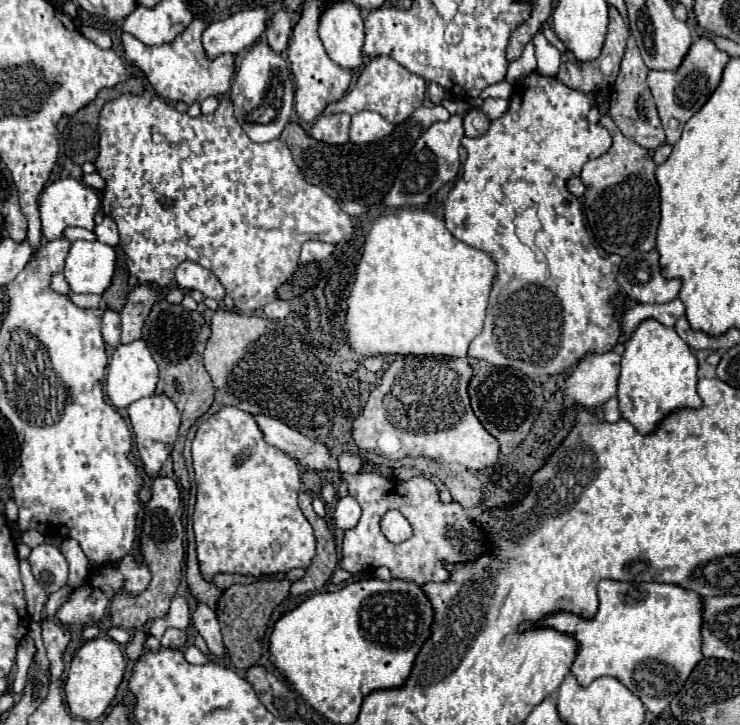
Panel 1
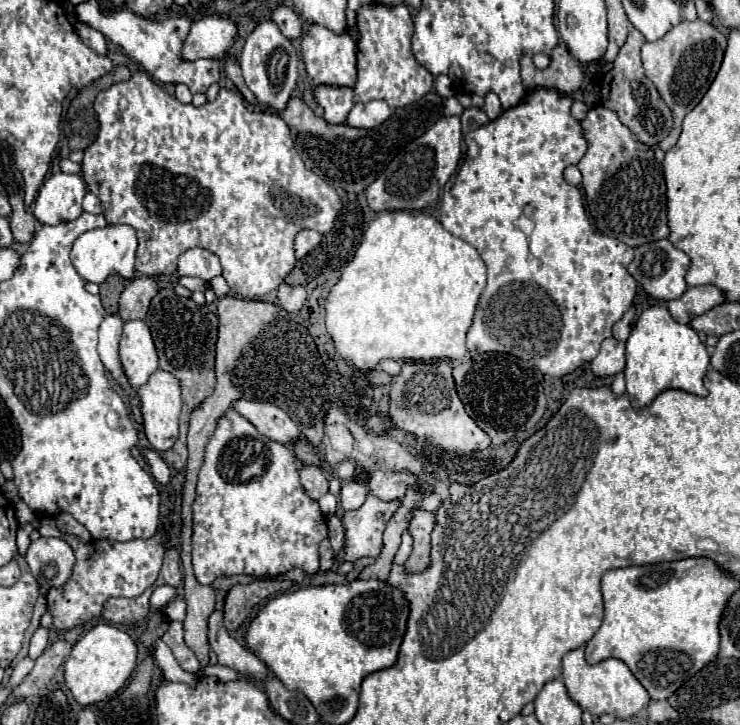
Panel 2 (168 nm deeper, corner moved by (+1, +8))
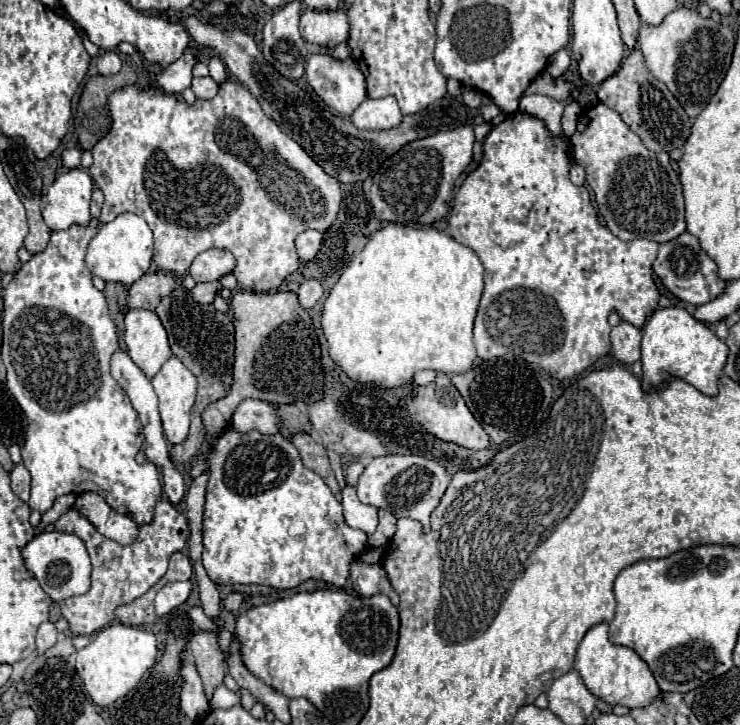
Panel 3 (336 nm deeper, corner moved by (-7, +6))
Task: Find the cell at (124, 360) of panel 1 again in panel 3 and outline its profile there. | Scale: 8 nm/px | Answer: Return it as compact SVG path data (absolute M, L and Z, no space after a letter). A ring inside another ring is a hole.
M134 308L124 318L124 344L134 364L152 378L172 356L168 334L156 312Z

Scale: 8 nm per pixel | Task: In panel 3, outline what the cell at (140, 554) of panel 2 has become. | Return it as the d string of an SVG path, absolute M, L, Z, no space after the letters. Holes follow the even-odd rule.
M162 496L156 502L154 508L154 518L148 524L138 526L138 538L130 546L120 546L114 540L102 536L86 516L82 516L76 508L70 508L60 520L54 524L56 530L60 532L70 532L76 534L84 540L90 558L92 558L92 588L84 596L72 596L60 602L62 616L70 624L70 632L74 636L84 634L92 636L94 632L102 630L114 620L114 610L122 604L130 604L136 598L140 598L144 592L148 592L166 572L168 568L168 558L170 554L182 550L188 540L188 520L174 510L170 500Z

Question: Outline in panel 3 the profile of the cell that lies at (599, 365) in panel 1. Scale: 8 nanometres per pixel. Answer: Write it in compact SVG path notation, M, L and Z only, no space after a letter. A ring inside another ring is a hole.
M620 322L616 328L612 328L610 340L612 340L614 356L622 364L634 364L636 360L640 360L640 340L642 340L640 328L628 322Z

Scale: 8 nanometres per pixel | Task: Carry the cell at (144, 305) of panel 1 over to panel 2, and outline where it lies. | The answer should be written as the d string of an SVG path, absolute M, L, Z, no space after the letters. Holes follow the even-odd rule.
M136 276L130 280L130 284L124 288L120 296L120 318L124 322L128 320L144 320L150 300L156 296L158 284L150 276Z

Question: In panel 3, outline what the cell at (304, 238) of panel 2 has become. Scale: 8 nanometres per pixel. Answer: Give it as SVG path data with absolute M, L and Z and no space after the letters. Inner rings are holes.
M304 230L302 234L298 234L296 236L296 250L298 250L300 260L302 262L312 260L318 254L320 244L322 244L322 232L318 232L318 230Z

